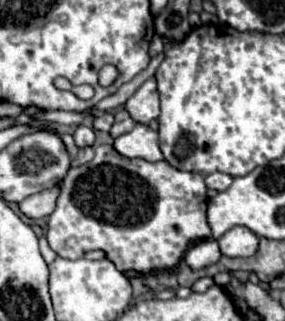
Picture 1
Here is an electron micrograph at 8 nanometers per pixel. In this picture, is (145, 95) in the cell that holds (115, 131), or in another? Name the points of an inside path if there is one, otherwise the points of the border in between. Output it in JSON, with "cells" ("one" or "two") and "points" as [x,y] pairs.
{"cells":"two","points":[[122,108],[130,115],[130,118],[132,118],[132,120],[134,120],[135,123]]}

